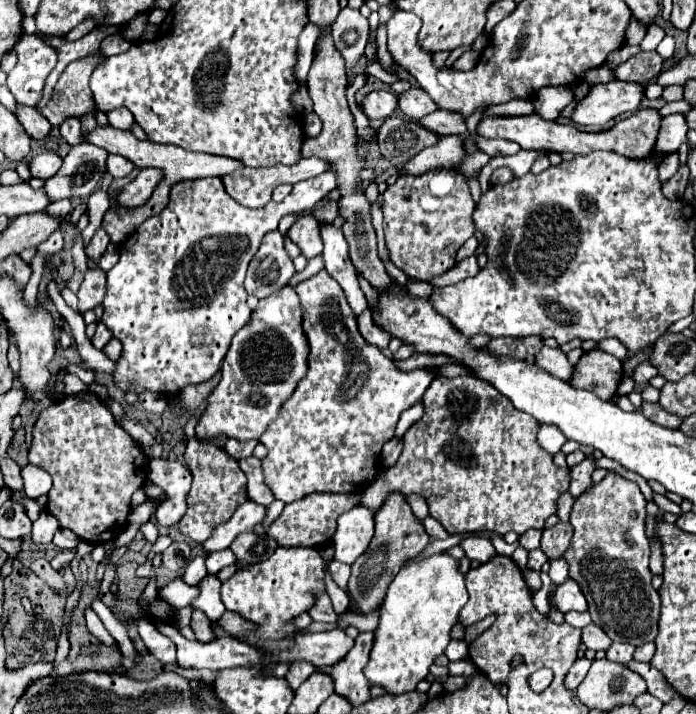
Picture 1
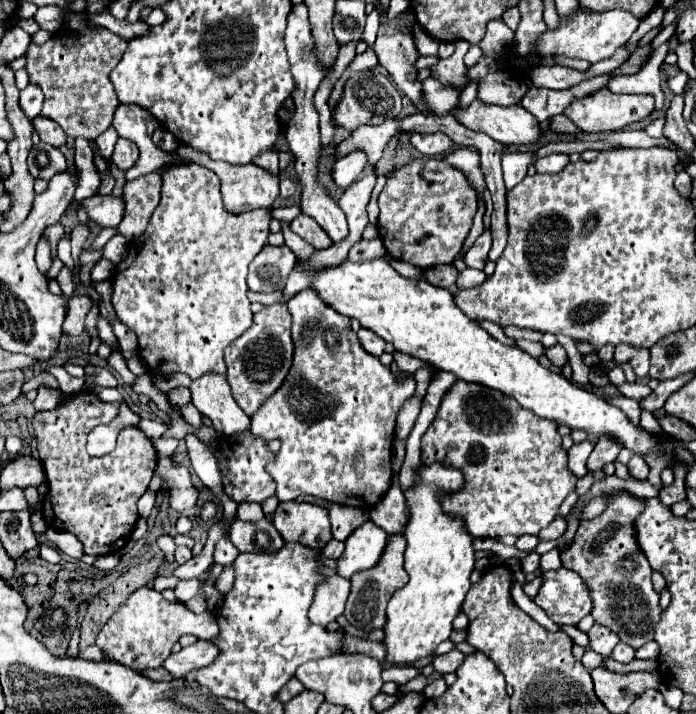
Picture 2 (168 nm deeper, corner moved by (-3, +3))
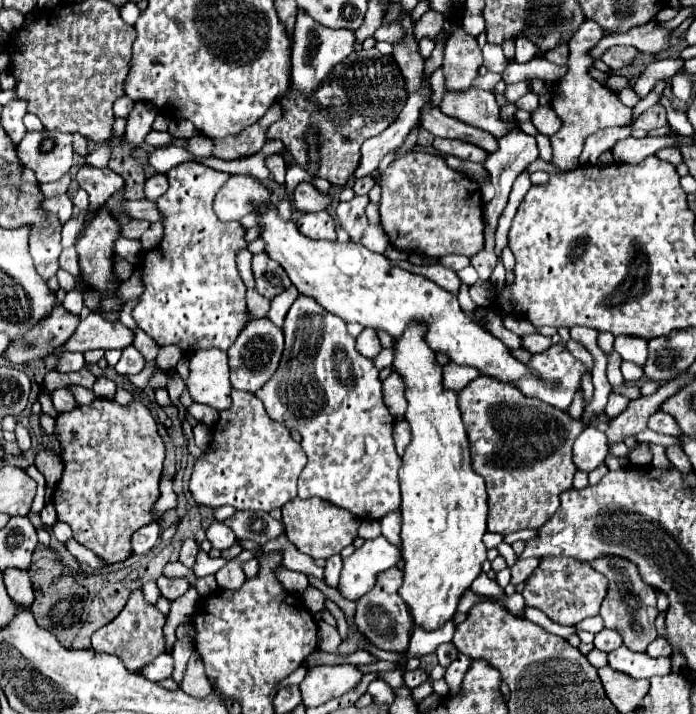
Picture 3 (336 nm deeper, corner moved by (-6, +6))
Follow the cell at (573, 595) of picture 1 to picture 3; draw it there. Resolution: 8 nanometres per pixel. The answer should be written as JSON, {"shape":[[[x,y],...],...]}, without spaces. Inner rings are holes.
{"shape":[[[543,557],[535,573],[531,573],[531,577],[525,581],[523,589],[523,597],[529,607],[537,607],[551,621],[569,627],[575,627],[583,619],[597,615],[605,595],[607,579],[597,573],[587,561],[579,561],[573,557]]]}

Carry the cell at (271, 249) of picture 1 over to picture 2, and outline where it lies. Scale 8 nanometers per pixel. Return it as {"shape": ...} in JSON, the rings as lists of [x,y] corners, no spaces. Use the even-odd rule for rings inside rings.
{"shape":[[[266,244],[252,260],[248,272],[248,288],[252,292],[274,292],[286,286],[288,274],[296,264],[296,256],[288,246]]]}

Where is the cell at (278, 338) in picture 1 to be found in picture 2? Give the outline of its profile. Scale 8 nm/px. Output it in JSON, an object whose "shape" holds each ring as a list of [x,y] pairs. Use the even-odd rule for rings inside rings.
{"shape":[[[286,302],[264,306],[260,312],[254,314],[254,324],[250,326],[250,330],[234,340],[226,350],[224,362],[228,366],[228,384],[234,392],[234,400],[246,416],[254,416],[256,408],[260,408],[260,404],[264,404],[264,400],[268,400],[268,396],[272,396],[288,376],[294,356],[290,326],[292,314],[288,312]]]}

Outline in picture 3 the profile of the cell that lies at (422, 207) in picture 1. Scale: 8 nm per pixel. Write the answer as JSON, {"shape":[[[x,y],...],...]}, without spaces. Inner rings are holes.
{"shape":[[[409,151],[389,163],[379,177],[379,185],[381,225],[397,249],[425,257],[453,253],[473,257],[473,253],[483,249],[479,185],[463,173],[449,169],[439,155]]]}

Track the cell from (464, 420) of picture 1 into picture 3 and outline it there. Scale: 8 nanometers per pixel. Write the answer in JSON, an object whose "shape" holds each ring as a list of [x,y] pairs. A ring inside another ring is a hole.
{"shape":[[[477,377],[459,393],[459,407],[469,433],[469,445],[473,455],[473,469],[485,479],[489,495],[487,529],[491,533],[507,535],[521,529],[539,529],[557,509],[559,493],[573,487],[573,475],[577,471],[571,459],[573,441],[585,431],[581,419],[573,419],[567,411],[555,409],[539,399],[523,397],[521,391],[489,377]]]}

